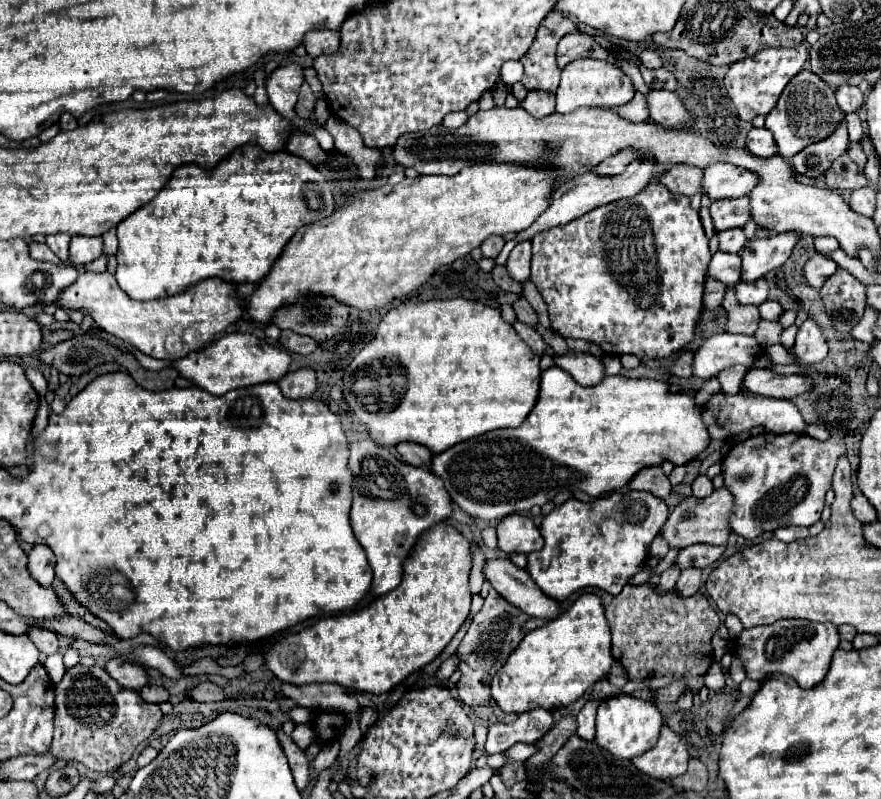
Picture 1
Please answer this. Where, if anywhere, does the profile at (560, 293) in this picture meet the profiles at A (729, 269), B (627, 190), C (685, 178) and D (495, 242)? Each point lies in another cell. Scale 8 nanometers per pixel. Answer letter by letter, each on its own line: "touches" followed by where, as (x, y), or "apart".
A: touches (707, 266)
B: touches (591, 210)
C: touches (671, 190)
D: apart

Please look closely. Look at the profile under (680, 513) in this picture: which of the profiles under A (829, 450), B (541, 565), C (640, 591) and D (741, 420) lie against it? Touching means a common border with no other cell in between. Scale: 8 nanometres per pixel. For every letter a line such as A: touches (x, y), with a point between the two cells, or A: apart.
A: touches (732, 508)
B: touches (664, 523)
C: apart
D: apart

